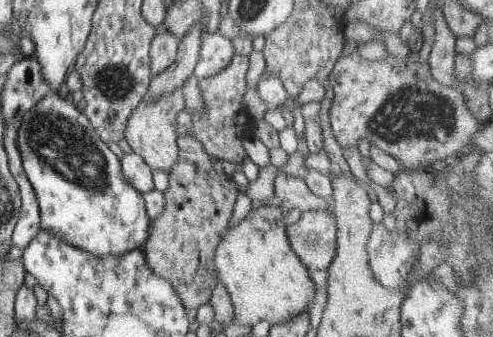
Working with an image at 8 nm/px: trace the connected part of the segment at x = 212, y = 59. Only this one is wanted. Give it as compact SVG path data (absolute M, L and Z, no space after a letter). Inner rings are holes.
M205 29L201 36L201 56L199 56L193 74L199 80L213 77L232 61L234 54L233 40L225 38L219 30L211 32Z

